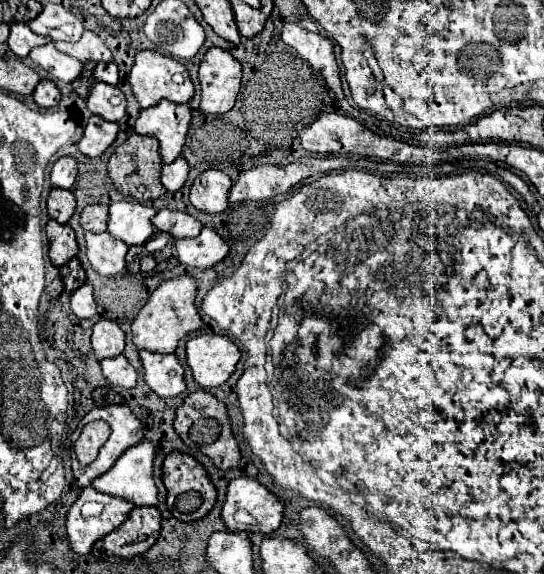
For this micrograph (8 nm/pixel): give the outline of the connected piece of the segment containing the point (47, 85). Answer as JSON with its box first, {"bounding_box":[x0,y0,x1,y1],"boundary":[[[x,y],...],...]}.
{"bounding_box":[33,81,61,109],"boundary":[[[39,81],[39,85],[35,87],[33,91],[33,99],[39,107],[45,107],[45,109],[51,109],[51,107],[57,107],[59,99],[61,99],[61,93],[59,89],[55,87],[53,81]]]}

